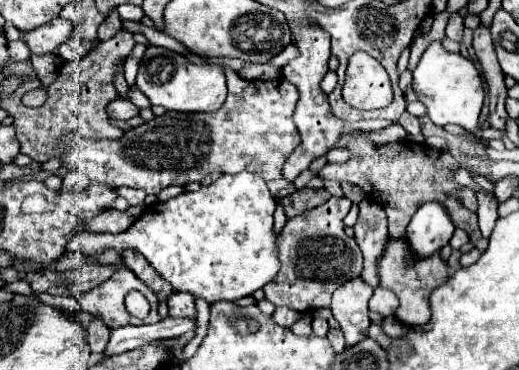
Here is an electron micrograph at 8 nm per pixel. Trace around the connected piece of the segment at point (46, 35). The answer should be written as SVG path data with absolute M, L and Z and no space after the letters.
M53 19L47 25L41 25L33 31L25 31L21 35L21 39L31 47L31 53L37 55L45 55L45 53L53 53L61 43L69 41L73 37L73 23L69 23L67 19Z

